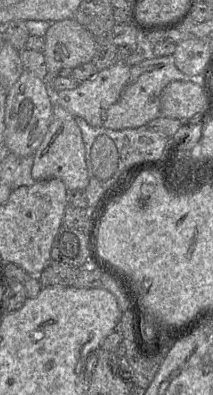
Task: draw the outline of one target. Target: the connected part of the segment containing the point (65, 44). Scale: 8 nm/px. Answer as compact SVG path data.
M74 18L52 23L45 34L45 81L50 82L59 76L63 68L74 69L91 62L97 44L98 39Z

